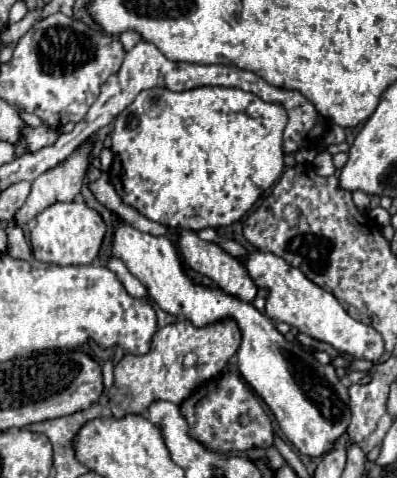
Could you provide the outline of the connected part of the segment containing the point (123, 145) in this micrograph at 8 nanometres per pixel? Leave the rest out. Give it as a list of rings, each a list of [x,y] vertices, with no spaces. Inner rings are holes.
[[[201,86],[185,92],[171,92],[167,88],[151,88],[143,90],[115,120],[113,124],[113,162],[109,168],[109,180],[121,200],[143,216],[153,222],[171,226],[171,228],[185,228],[185,230],[203,230],[203,228],[217,228],[217,226],[231,226],[233,222],[241,220],[247,210],[255,204],[255,200],[275,184],[275,180],[283,172],[283,128],[287,124],[287,112],[283,106],[273,102],[263,102],[259,96],[251,92],[243,92],[239,88],[225,88],[225,86]]]

